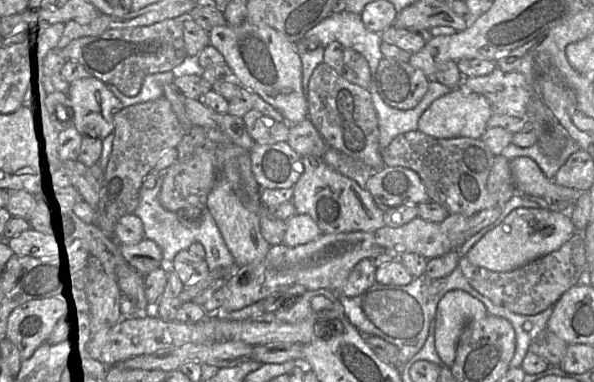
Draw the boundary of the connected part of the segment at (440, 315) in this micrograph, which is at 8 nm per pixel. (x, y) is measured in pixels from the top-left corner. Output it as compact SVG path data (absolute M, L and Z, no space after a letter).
M449 291L442 297L435 316L435 348L444 366L453 365L466 324L488 314L485 305L465 291Z

